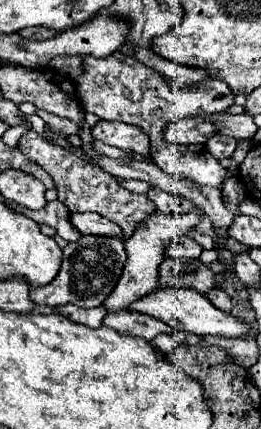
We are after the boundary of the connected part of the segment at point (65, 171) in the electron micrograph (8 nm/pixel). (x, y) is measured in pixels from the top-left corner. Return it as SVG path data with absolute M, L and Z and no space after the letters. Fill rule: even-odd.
M33 129L27 131L23 137L21 137L21 143L19 143L19 149L23 151L23 155L27 159L31 159L33 163L41 165L55 181L55 189L59 193L59 201L63 205L67 205L67 209L71 213L85 213L85 211L95 211L107 219L111 219L113 223L119 223L119 227L123 227L123 233L125 233L125 239L133 235L135 227L147 219L147 215L151 215L151 211L155 211L155 203L147 197L147 195L141 195L141 193L131 193L127 191L125 187L119 185L119 181L105 173L105 171L99 171L97 167L93 167L91 163L79 159L75 153L63 149L63 147L55 147L53 143L47 143L43 141Z

